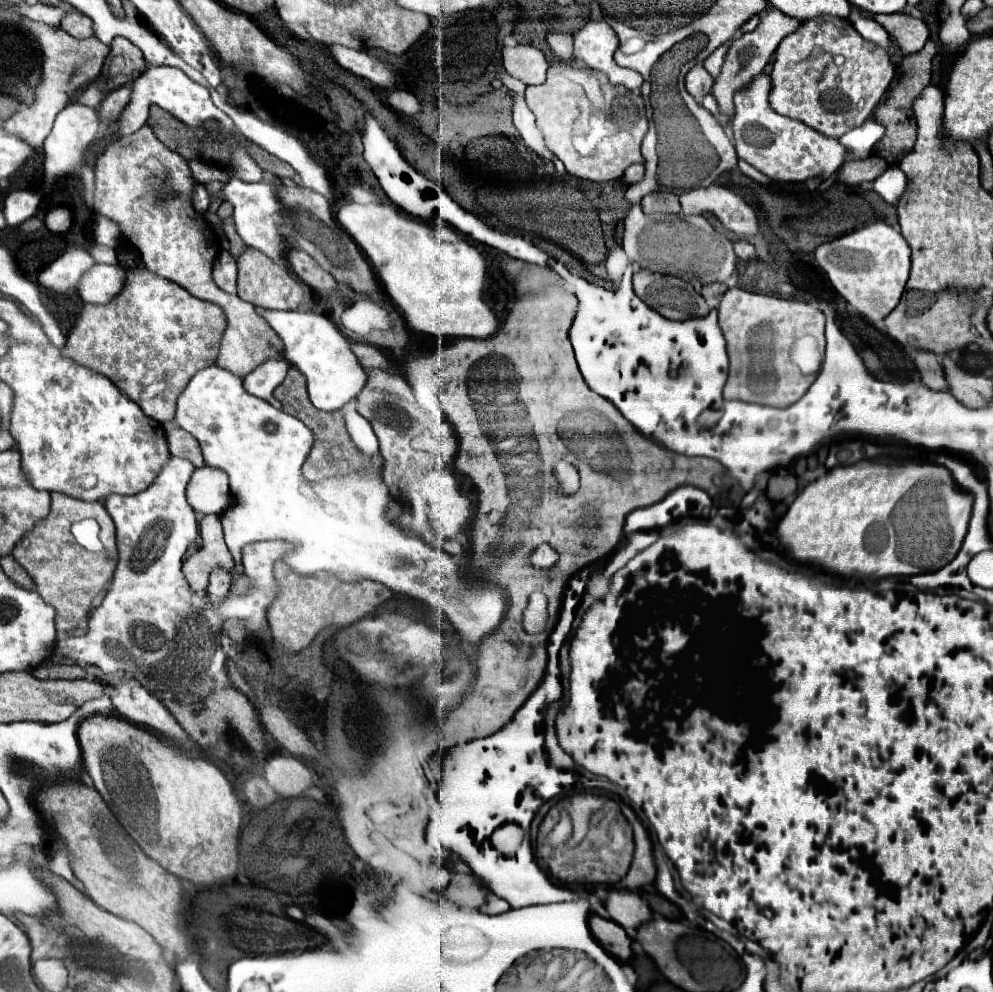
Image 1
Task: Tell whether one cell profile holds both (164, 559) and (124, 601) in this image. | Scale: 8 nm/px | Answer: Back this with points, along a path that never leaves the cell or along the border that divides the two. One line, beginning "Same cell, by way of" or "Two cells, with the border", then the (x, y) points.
Same cell, by way of (162, 589)

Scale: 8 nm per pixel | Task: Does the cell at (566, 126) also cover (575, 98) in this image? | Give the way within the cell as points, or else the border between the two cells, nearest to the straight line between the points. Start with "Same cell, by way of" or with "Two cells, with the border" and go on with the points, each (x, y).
Same cell, by way of (568, 112)

